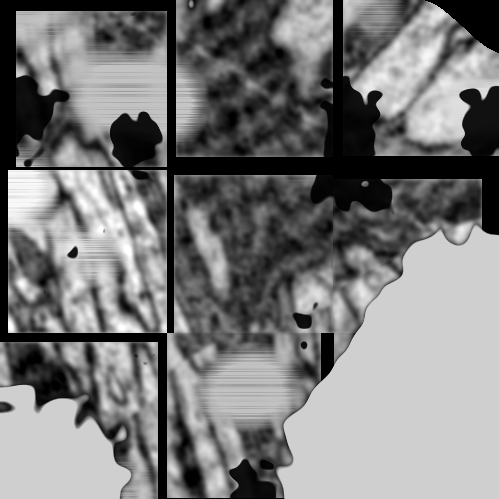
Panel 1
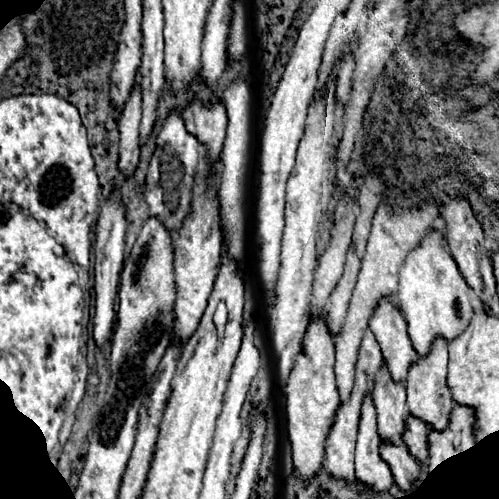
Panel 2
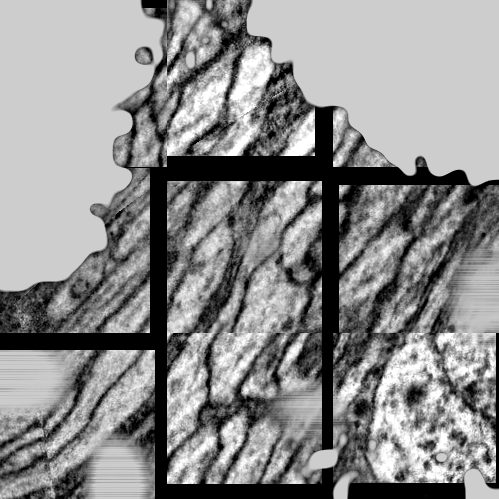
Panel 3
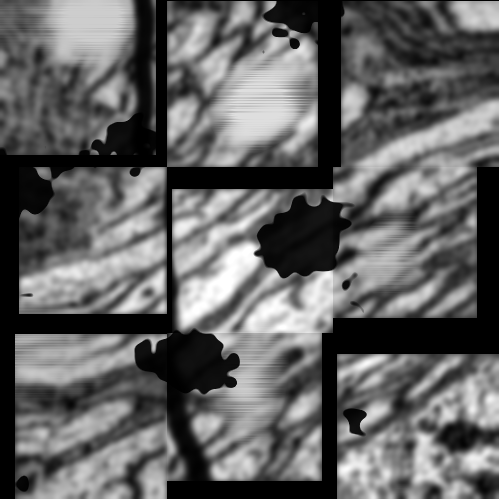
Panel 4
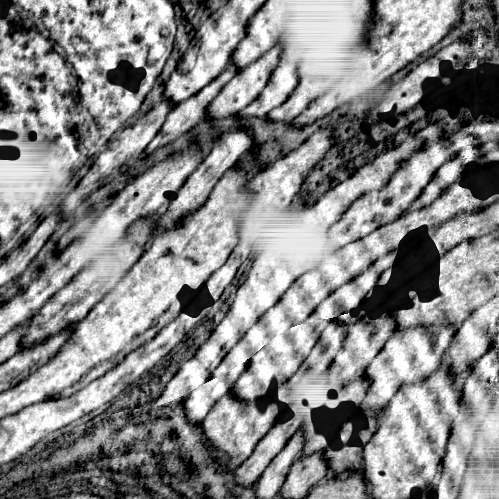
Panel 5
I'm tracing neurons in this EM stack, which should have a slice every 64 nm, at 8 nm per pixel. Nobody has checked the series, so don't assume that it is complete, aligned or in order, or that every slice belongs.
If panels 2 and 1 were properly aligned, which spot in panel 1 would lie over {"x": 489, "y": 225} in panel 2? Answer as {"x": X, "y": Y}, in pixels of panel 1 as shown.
{"x": 366, "y": 222}

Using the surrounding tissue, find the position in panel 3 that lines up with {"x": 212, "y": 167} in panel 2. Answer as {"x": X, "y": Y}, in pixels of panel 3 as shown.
{"x": 267, "y": 357}

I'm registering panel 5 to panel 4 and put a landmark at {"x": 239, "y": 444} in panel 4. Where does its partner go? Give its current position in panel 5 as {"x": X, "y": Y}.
{"x": 213, "y": 72}

